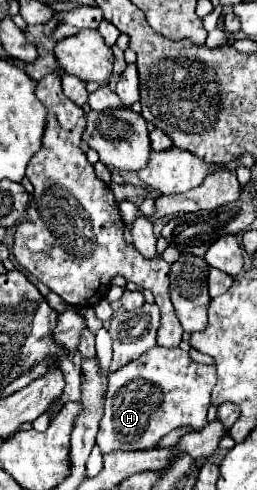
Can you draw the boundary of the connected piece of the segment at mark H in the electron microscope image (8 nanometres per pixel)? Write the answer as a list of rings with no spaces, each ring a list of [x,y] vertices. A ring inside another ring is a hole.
[[[155,346],[109,374],[105,414],[97,432],[97,446],[103,454],[111,450],[147,450],[165,434],[191,424],[201,430],[207,424],[211,390],[217,382],[213,364],[197,364],[181,348]]]

